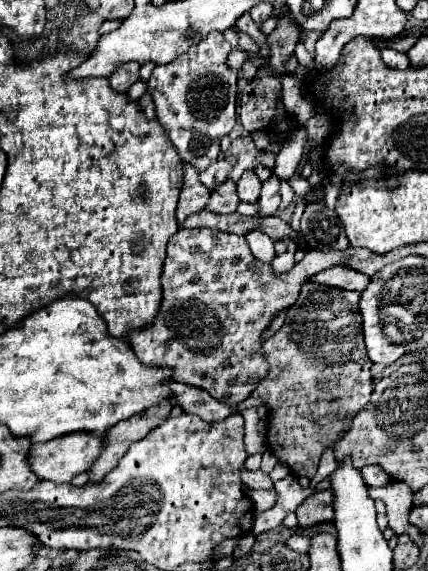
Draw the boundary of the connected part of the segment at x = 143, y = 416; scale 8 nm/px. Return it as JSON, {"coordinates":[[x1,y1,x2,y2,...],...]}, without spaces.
{"coordinates":[[162,400,160,404,156,404,144,412,138,412,132,418,122,420,112,430,108,430,104,452,94,462,94,466,88,470,90,482,102,480,102,476,106,472,114,470,118,466,120,458,128,452,128,446,138,442,140,438,144,438,150,430,160,426,164,420,168,420,170,410,172,410,170,400]]}

